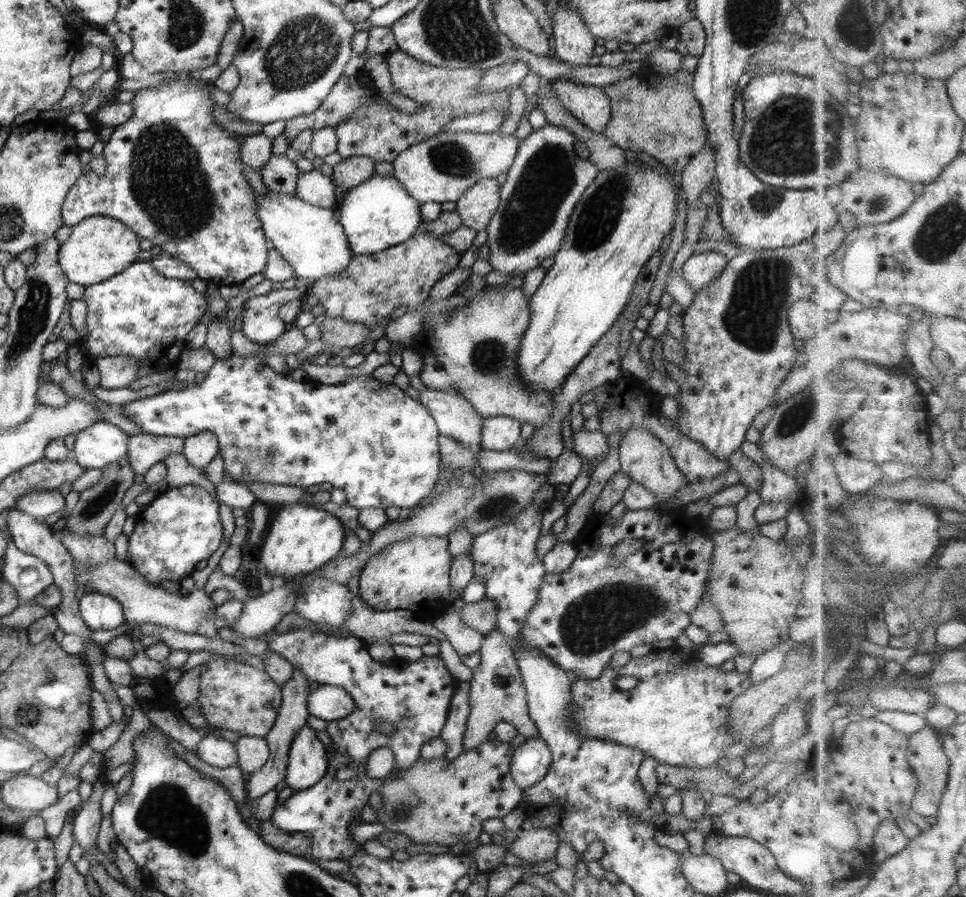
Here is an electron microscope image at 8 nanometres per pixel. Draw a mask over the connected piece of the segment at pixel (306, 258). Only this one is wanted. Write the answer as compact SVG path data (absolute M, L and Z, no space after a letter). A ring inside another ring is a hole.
M271 190L264 195L256 195L256 198L257 217L266 238L270 238L273 247L280 251L296 277L312 284L342 272L352 262L353 252L343 226L336 217L336 210L304 202L295 194L280 194Z

